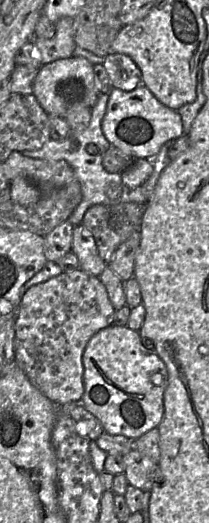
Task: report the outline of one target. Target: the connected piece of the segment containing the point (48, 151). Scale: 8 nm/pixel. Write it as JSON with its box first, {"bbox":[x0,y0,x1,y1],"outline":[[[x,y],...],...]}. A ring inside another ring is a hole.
{"bbox":[21,93,148,226],"outline":[[[109,93],[99,95],[96,105],[92,108],[92,117],[89,126],[83,131],[72,130],[69,132],[67,138],[61,141],[50,139],[38,150],[24,150],[21,153],[24,156],[41,159],[41,160],[65,160],[68,162],[75,173],[76,178],[81,184],[82,200],[67,221],[74,226],[82,224],[83,218],[87,210],[96,204],[119,204],[127,202],[135,202],[147,205],[148,196],[146,189],[143,186],[131,189],[126,186],[121,178],[120,173],[110,173],[103,166],[103,155],[110,148],[111,143],[106,139],[102,130],[102,121],[106,112],[107,103],[109,100]],[[93,143],[100,149],[99,155],[90,155],[86,148],[87,145]],[[110,185],[118,185],[122,191],[121,197],[117,199],[107,196],[107,188]]]}

